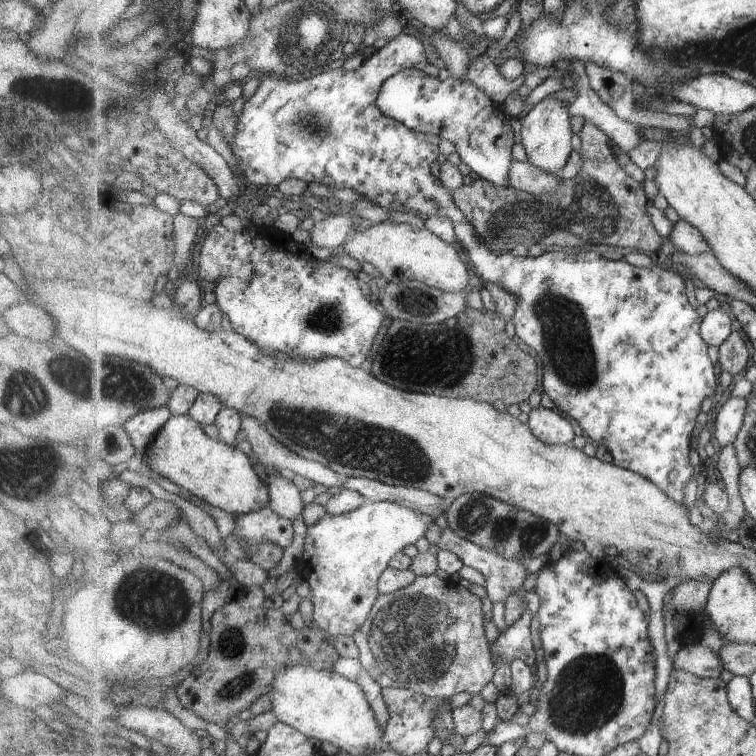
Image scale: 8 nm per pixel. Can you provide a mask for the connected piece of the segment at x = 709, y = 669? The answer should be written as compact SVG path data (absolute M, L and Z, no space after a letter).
M697 643L691 646L680 646L674 654L674 668L691 672L699 678L720 679L721 672L725 670L719 650Z

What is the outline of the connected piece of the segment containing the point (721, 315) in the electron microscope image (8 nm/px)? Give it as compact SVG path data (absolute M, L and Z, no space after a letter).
M722 307L707 312L703 317L700 331L703 340L709 346L720 347L731 336L736 325L735 317L731 314L731 311L726 307Z

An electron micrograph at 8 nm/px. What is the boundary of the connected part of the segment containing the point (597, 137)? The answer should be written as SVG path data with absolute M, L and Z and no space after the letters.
M584 120L583 128L578 136L581 140L580 151L583 157L583 170L575 178L559 178L559 186L553 192L545 194L525 194L509 186L497 186L485 179L477 179L471 185L463 185L453 190L453 200L460 207L469 222L473 222L479 238L495 252L503 254L507 250L517 248L519 244L533 246L540 243L549 251L593 250L593 246L621 246L643 250L653 254L665 243L657 228L651 222L647 212L647 196L643 184L639 184L621 168L615 153L610 149L609 138L597 124Z

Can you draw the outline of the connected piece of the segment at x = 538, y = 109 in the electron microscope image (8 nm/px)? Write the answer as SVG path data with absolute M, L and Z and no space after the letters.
M547 95L538 103L530 106L529 111L522 117L520 134L520 141L525 146L528 161L547 174L559 175L573 152L573 134L575 134L567 102Z

